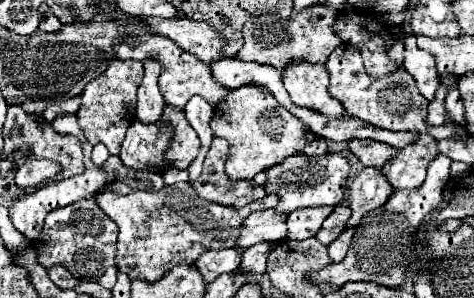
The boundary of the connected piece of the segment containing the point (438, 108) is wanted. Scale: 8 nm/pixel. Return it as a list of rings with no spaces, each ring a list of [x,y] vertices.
[[[439,83],[437,91],[435,91],[435,99],[429,103],[429,125],[441,125],[447,117],[447,111],[445,111],[445,95],[449,93],[449,85],[445,83]]]

